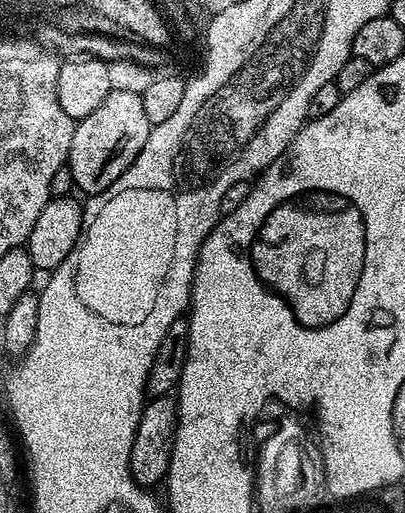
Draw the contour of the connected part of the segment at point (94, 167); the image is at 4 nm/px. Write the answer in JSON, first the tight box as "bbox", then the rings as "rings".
{"bbox":[68,90,151,197],"rings":[[[112,90],[88,118],[77,121],[72,134],[72,146],[68,166],[72,170],[75,189],[86,192],[87,197],[108,190],[128,166],[144,150],[151,130],[148,114],[144,114],[144,102],[141,95],[125,90]]]}

